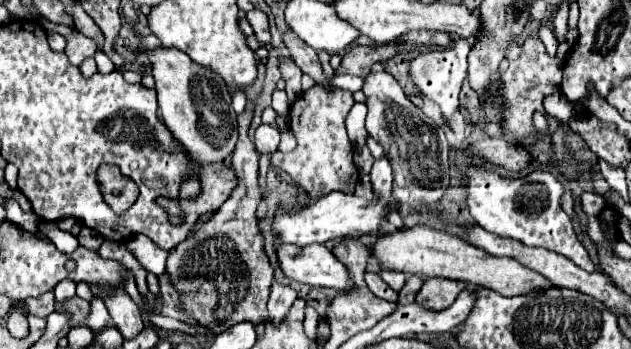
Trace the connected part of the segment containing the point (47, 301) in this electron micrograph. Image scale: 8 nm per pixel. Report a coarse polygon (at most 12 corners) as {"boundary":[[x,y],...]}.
{"boundary":[[54,292],[28,298],[24,310],[46,318],[54,312]]}

